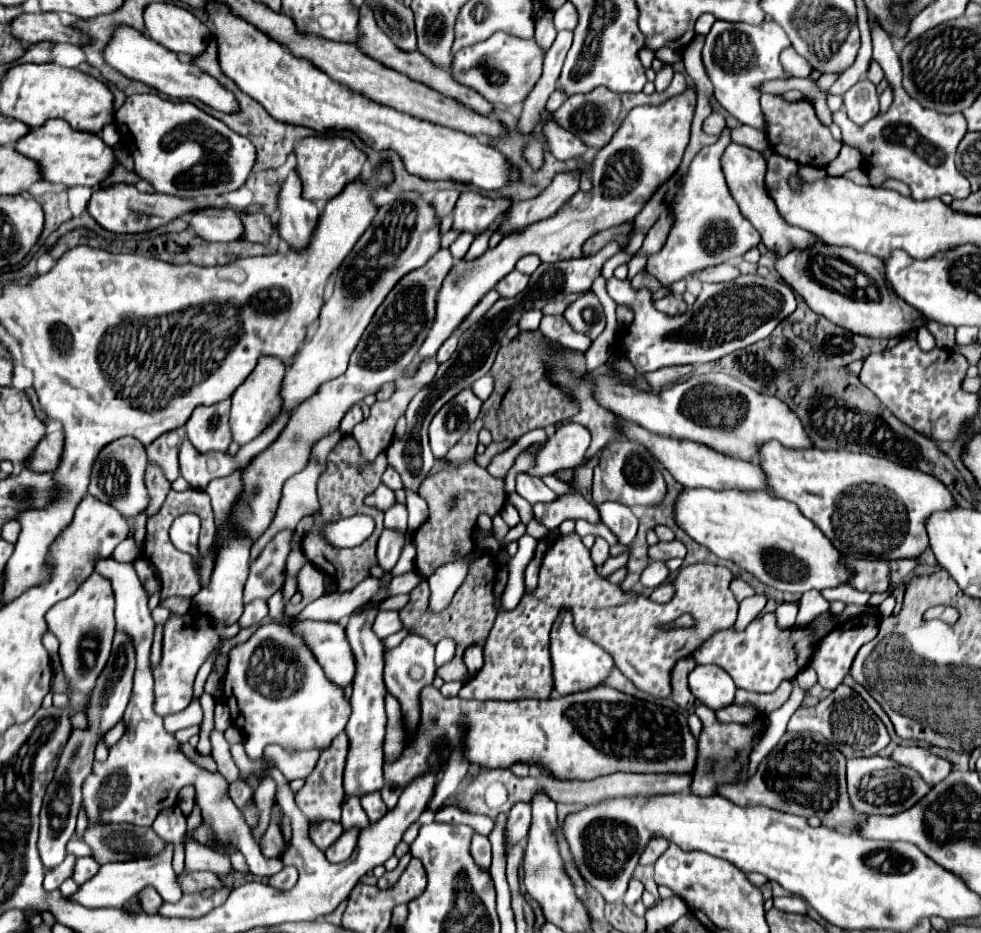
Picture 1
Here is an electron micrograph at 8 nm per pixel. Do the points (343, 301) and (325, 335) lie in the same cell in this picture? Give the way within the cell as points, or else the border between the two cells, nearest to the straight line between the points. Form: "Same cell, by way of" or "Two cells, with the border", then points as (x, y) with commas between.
Same cell, by way of (340, 320)

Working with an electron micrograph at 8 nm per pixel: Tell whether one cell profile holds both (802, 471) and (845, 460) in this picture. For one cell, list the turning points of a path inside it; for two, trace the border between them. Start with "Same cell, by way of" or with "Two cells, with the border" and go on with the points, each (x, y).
Same cell, by way of (830, 472)

